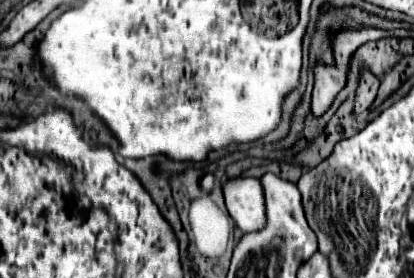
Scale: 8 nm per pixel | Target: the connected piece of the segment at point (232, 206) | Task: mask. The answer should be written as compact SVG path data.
M238 177L224 183L224 199L230 217L244 233L262 231L266 223L264 189L260 179Z

